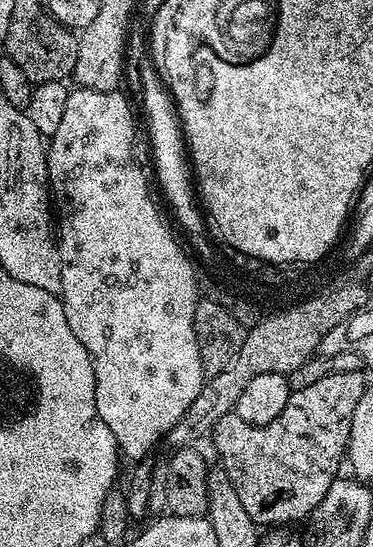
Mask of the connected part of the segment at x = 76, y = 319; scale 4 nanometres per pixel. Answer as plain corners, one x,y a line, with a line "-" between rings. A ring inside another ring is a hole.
76,87
68,91
65,111
61,117
61,126
57,126
57,134
49,138
47,150
47,182
51,189
54,207
57,209
57,243
59,246
59,265
61,266
61,299
65,318
77,334
77,338
91,355
91,364
99,364
99,340
135,340
135,344
119,344
119,348
127,348
127,352
103,352
103,372
95,379
95,414
100,416
109,426
113,438
119,443
119,451
134,462
143,462
147,455
160,443
177,422
181,422
181,414
189,410
193,398
201,394
201,386
205,379
202,370
202,358
198,350
197,338
194,337
194,306
196,305
194,281
187,261
180,256
180,241
171,233
172,225
163,221
155,200
151,197
151,188
147,185
147,176
141,165
135,161
135,112
131,104
122,96
122,91
102,92
-
151,328
155,328
155,344
151,344

